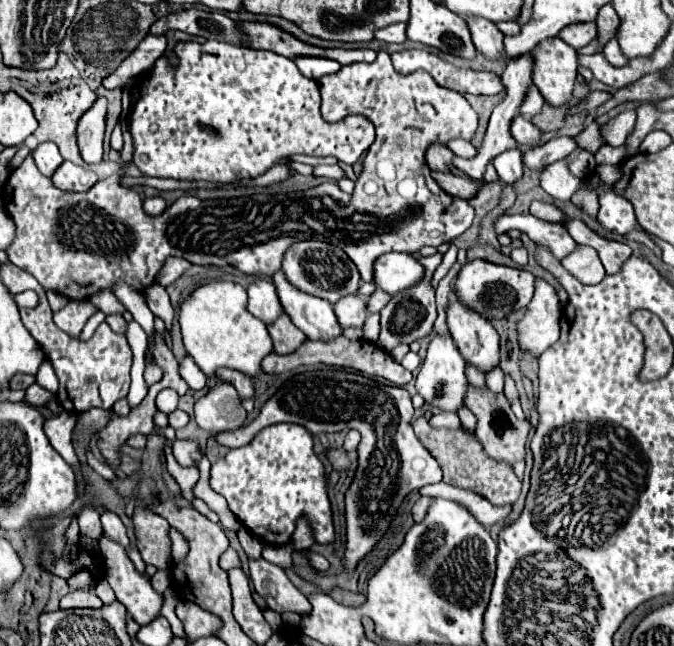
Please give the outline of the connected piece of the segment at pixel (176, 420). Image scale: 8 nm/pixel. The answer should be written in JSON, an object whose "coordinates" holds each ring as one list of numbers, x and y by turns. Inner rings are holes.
{"coordinates":[[176,409,168,417,168,422,171,427,178,429,187,425,190,421,189,415,186,412]]}

